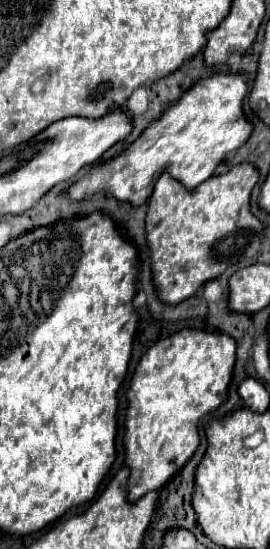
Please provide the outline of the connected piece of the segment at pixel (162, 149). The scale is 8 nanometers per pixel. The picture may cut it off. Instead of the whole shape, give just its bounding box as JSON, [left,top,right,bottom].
[65,73,251,207]

